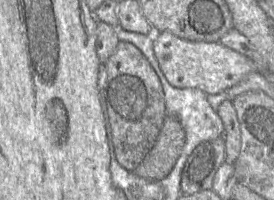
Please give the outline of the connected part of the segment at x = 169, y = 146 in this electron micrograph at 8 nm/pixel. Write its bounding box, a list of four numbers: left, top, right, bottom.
[132,116,185,182]

